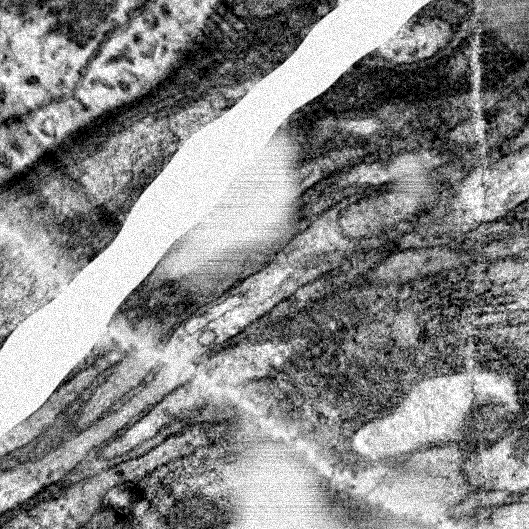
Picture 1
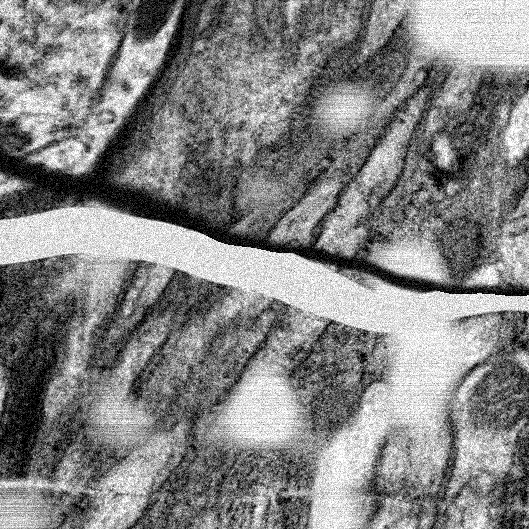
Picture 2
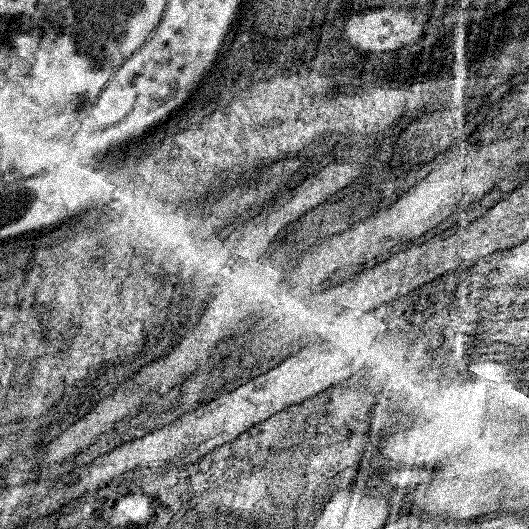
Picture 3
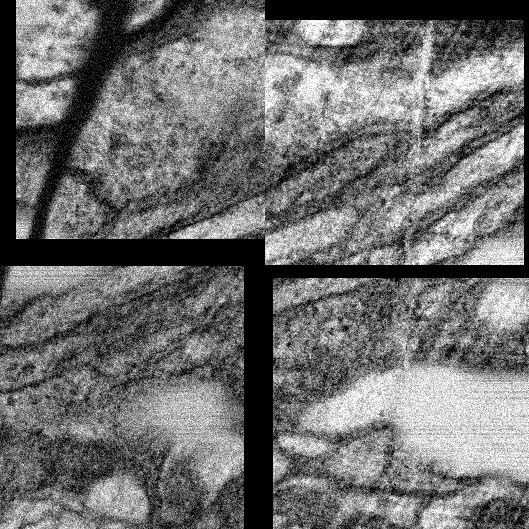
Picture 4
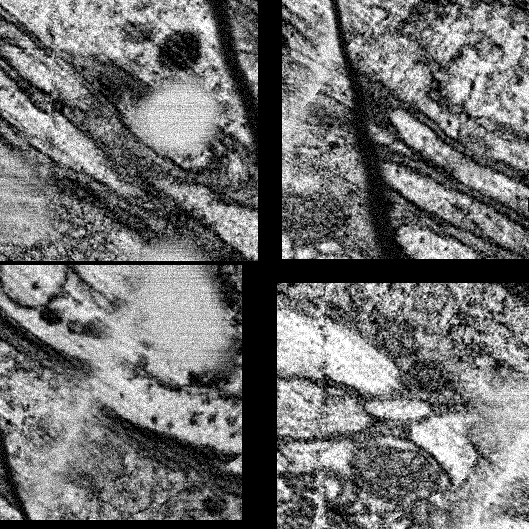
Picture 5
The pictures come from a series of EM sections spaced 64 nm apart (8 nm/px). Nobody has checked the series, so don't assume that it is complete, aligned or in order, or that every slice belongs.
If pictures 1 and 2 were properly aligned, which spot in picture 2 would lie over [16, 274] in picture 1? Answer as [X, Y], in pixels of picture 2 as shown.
[254, 60]

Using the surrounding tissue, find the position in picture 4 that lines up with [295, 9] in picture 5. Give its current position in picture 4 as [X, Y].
[134, 297]

